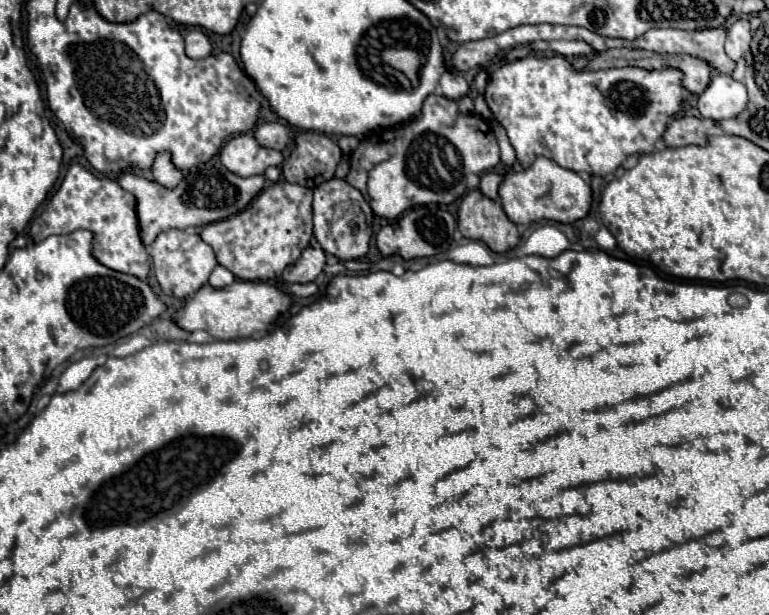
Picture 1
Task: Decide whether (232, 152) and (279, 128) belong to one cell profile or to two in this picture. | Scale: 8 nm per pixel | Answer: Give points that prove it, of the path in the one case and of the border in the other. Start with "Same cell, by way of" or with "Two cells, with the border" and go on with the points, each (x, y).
Two cells, with the border (253, 131), (255, 139), (257, 139), (257, 141), (263, 147), (268, 147), (271, 149), (276, 149), (277, 151), (285, 152)

